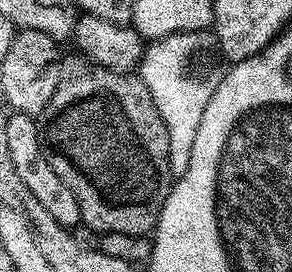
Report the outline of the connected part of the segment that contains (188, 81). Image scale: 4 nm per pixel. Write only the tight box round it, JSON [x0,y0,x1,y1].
[136,31,216,176]

